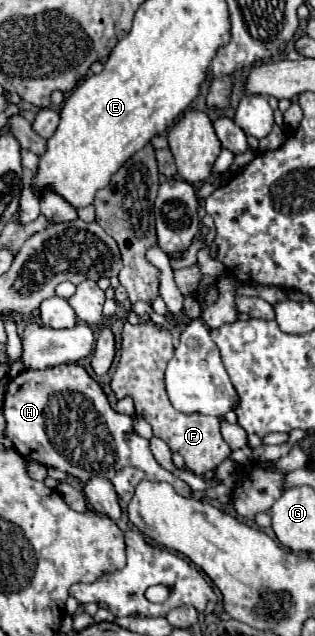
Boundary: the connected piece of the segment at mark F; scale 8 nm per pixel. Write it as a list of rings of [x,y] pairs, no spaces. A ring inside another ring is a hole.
[[[124,323],[122,331],[122,355],[120,363],[112,375],[112,391],[118,399],[130,395],[134,399],[136,413],[142,415],[154,429],[154,435],[168,443],[168,447],[174,453],[180,453],[184,457],[186,469],[202,477],[206,471],[212,471],[218,467],[228,455],[230,447],[224,443],[220,435],[220,419],[218,417],[204,417],[200,413],[180,413],[172,407],[166,389],[164,389],[164,369],[166,363],[172,359],[174,347],[172,347],[172,335],[154,323],[138,323],[130,325]],[[124,347],[132,347],[128,351],[128,369],[124,369]]]

